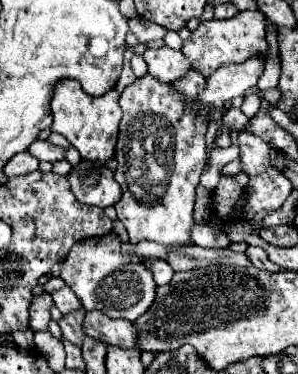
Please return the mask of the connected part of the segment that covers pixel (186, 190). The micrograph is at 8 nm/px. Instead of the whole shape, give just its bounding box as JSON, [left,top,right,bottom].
[115,56,265,246]

